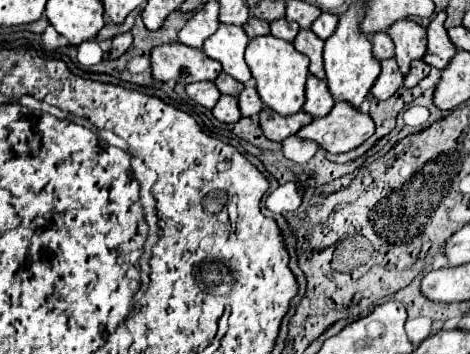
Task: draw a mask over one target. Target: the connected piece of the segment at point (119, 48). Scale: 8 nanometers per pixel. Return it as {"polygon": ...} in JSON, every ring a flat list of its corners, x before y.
{"polygon":[[124,32,114,36,112,40,112,50,110,50,110,58,120,58,132,44,132,32]]}

